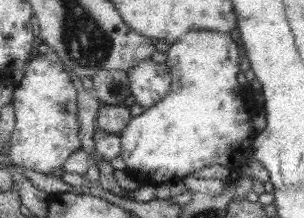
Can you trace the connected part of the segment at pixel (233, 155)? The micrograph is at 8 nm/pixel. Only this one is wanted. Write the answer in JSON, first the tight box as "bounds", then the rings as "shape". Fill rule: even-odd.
{"bounds":[118,31,269,185],"shape":[[[194,31],[187,32],[181,40],[169,46],[165,51],[172,75],[172,87],[158,104],[146,108],[143,113],[131,117],[130,121],[119,133],[120,151],[118,157],[124,161],[126,171],[135,179],[138,185],[154,183],[176,183],[184,176],[210,165],[222,165],[224,169],[234,171],[238,176],[240,165],[248,165],[250,173],[260,182],[269,181],[267,171],[252,159],[250,144],[253,142],[253,119],[250,119],[250,103],[244,99],[242,89],[236,83],[240,49],[230,39],[228,32]]]}

